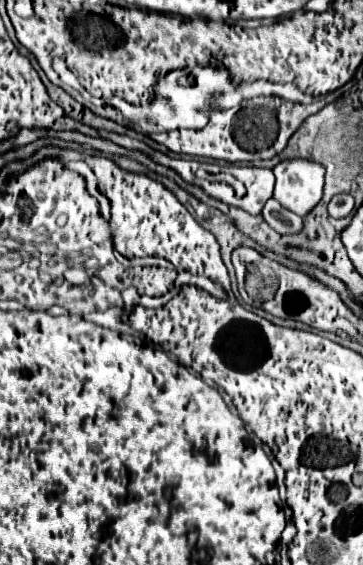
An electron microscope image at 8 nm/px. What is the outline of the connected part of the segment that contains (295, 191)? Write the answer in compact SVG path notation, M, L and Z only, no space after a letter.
M284 160L274 168L274 198L298 216L306 216L322 200L324 166L312 160Z

